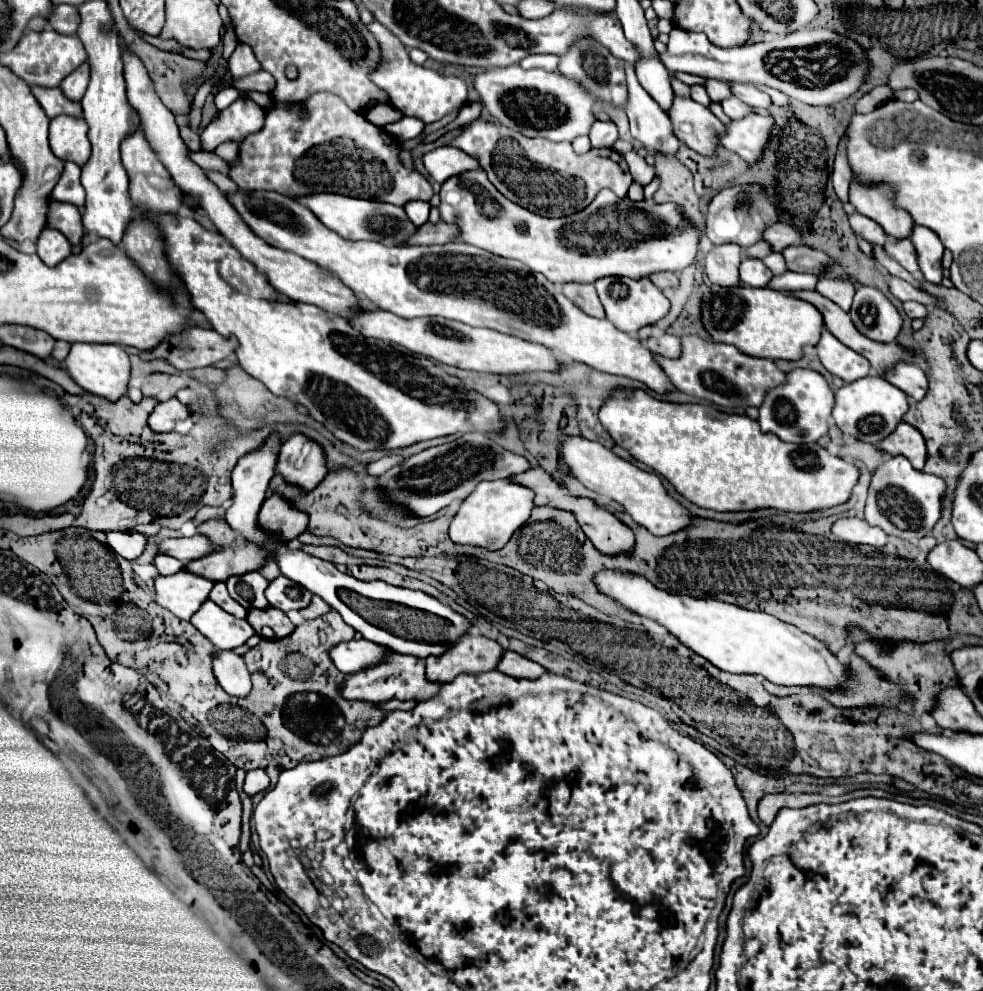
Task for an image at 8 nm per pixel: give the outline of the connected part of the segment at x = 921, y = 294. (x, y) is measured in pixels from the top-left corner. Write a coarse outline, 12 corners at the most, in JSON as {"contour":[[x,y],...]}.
{"contour":[[888,277],[890,293],[900,301],[918,301],[926,307],[938,305],[928,291],[908,281]]}

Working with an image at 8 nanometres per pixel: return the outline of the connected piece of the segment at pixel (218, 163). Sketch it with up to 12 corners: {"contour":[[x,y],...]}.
{"contour":[[208,151],[190,153],[206,171],[228,173],[232,163]]}

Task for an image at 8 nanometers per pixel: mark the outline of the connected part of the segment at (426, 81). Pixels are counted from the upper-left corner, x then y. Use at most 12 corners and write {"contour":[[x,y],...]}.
{"contour":[[378,21],[384,61],[372,81],[426,123],[466,105],[466,83],[414,65]]}

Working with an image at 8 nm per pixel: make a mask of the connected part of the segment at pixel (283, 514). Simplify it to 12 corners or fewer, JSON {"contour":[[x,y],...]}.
{"contour":[[284,495],[266,497],[258,521],[290,541],[308,527],[308,513]]}

